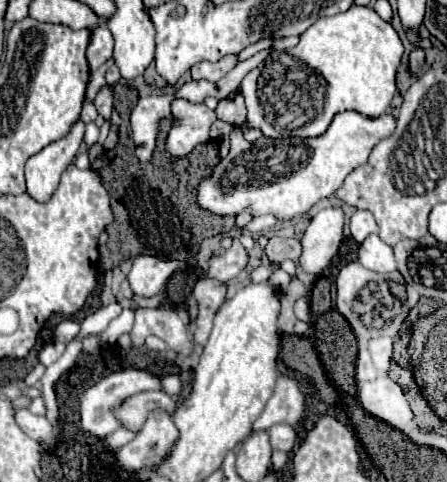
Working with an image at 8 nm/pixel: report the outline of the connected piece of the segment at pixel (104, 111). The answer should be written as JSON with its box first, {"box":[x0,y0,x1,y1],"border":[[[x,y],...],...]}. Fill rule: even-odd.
{"box":[95,85,113,119],"border":[[[103,85],[99,89],[99,93],[95,97],[95,107],[105,119],[109,119],[111,109],[113,109],[113,87],[111,85]]]}

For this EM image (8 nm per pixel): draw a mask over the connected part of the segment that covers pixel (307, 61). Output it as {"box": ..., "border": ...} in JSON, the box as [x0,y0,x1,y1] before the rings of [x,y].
{"box":[241,5,405,137],"border":[[[353,5],[347,13],[323,17],[301,35],[293,49],[273,51],[245,75],[241,91],[247,105],[247,121],[251,127],[259,127],[265,137],[317,137],[327,129],[337,111],[353,109],[367,117],[379,117],[385,113],[397,91],[395,75],[403,53],[405,49],[397,31],[371,7]]]}

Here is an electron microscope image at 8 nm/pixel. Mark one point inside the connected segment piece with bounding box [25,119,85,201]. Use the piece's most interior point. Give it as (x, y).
(42, 171)

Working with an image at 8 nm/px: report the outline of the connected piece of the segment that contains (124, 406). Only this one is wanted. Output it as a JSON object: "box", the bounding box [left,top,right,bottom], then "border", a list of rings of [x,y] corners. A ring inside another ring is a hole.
{"box":[113,391,175,433],"border":[[[143,391],[143,393],[137,393],[137,395],[127,397],[113,411],[115,411],[121,427],[137,433],[141,429],[145,417],[147,417],[147,413],[151,409],[157,409],[157,407],[163,407],[163,409],[167,409],[167,411],[173,413],[175,401],[169,395],[161,393],[161,391]]]}

